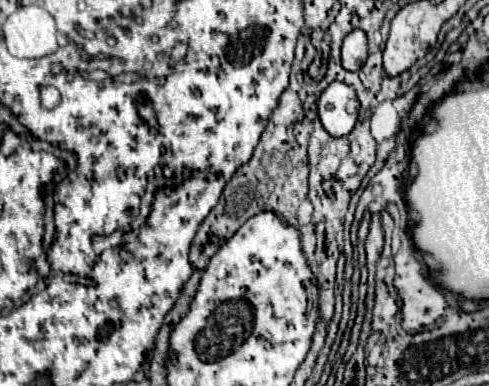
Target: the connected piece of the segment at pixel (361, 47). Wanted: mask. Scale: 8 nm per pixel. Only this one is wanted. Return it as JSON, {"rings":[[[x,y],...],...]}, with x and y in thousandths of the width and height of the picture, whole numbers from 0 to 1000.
{"rings":[[[740,78],[716,83],[699,109],[699,176],[728,187],[748,161],[748,145],[753,145],[748,88]]]}

